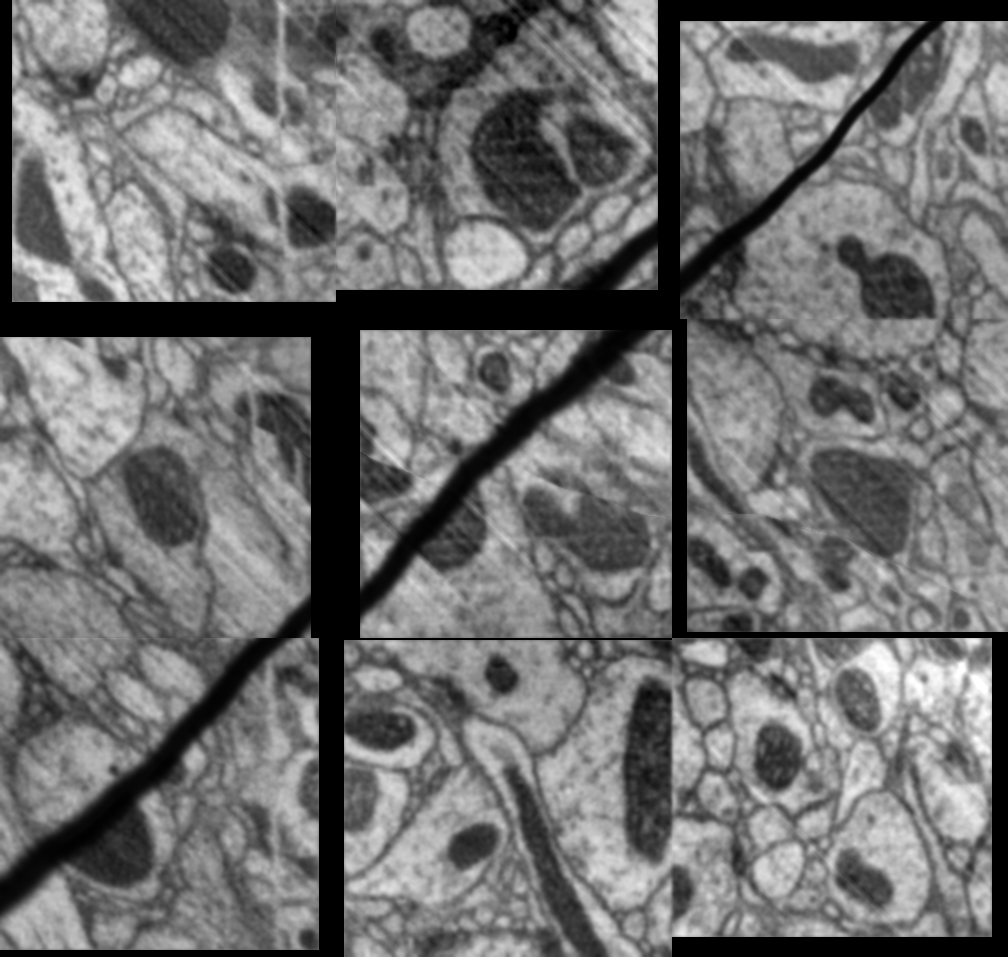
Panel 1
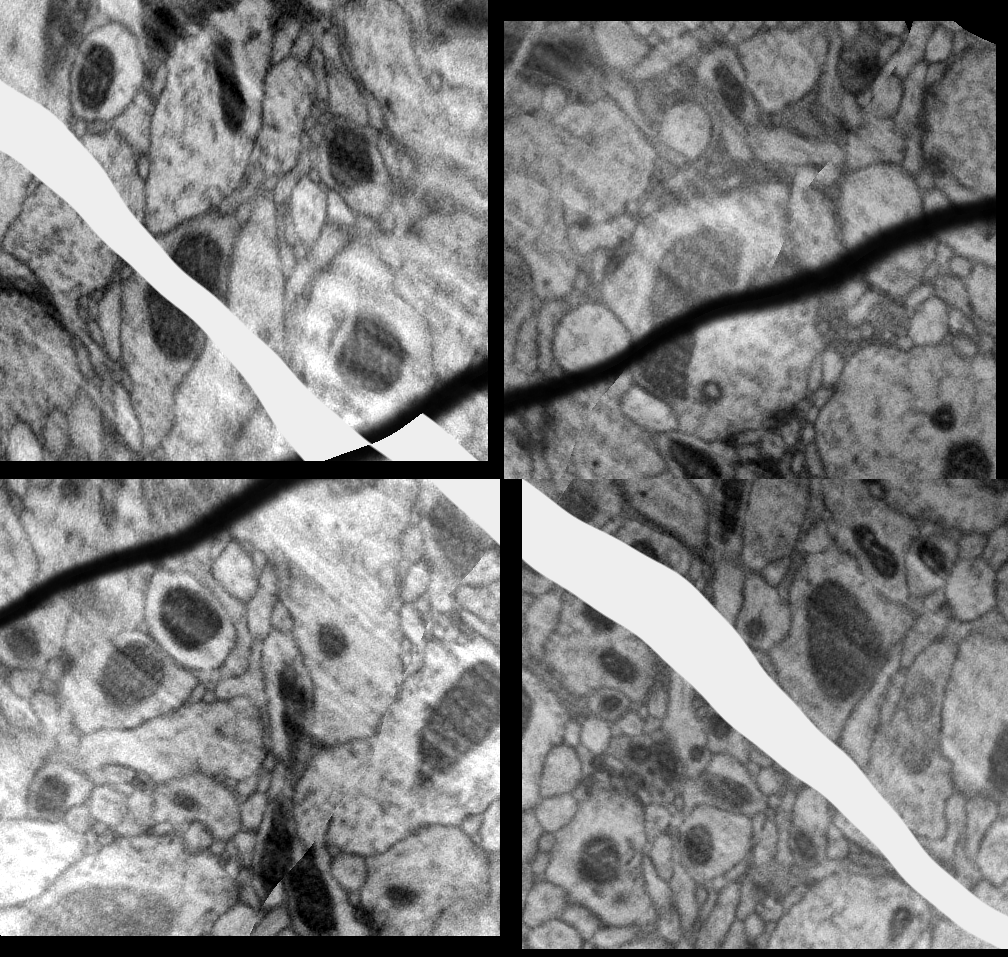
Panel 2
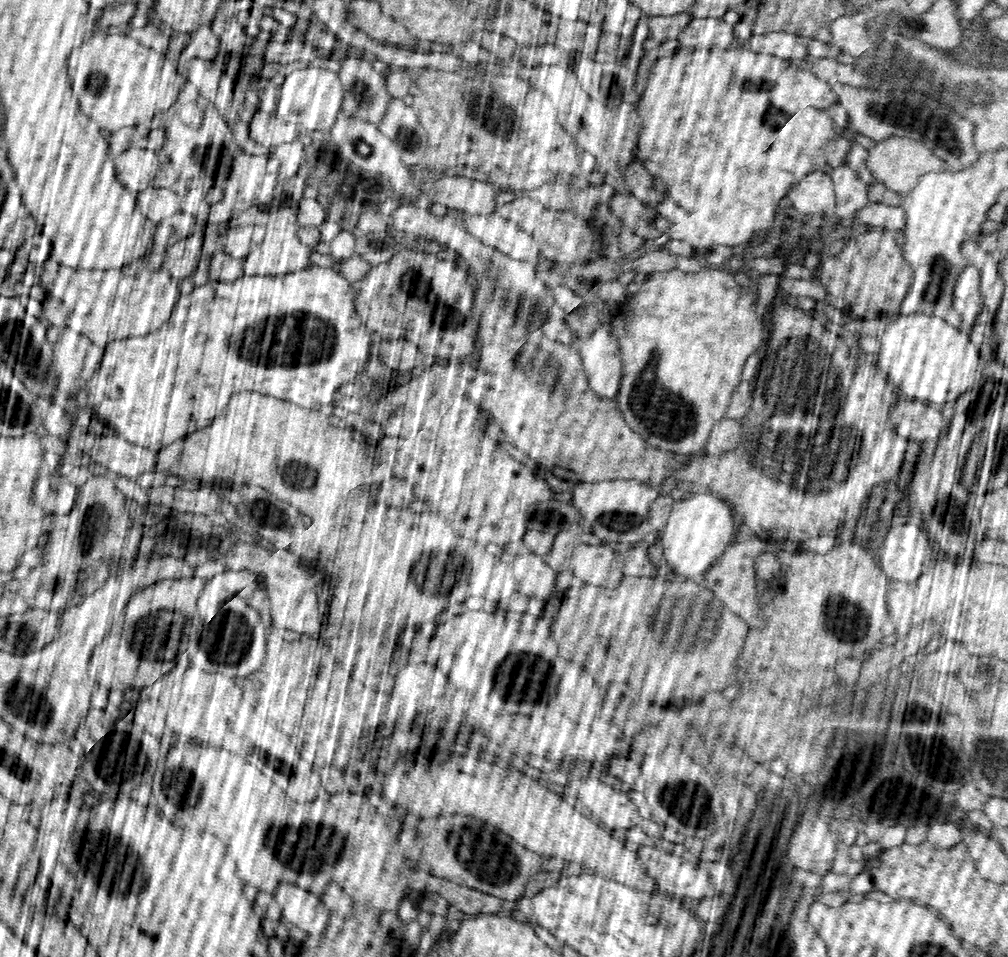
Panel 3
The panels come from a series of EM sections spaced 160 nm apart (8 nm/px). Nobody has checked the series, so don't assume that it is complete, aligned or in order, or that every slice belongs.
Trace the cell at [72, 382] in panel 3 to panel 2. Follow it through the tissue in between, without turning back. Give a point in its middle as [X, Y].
[350, 872]

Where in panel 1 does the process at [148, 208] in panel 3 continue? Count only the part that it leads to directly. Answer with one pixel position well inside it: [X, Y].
[769, 825]

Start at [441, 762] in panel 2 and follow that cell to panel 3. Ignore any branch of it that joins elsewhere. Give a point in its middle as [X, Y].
[296, 335]

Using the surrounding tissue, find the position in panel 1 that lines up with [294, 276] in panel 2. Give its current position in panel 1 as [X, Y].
[232, 443]

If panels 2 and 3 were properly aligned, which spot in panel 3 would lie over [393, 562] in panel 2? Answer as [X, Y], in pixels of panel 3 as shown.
[382, 488]

